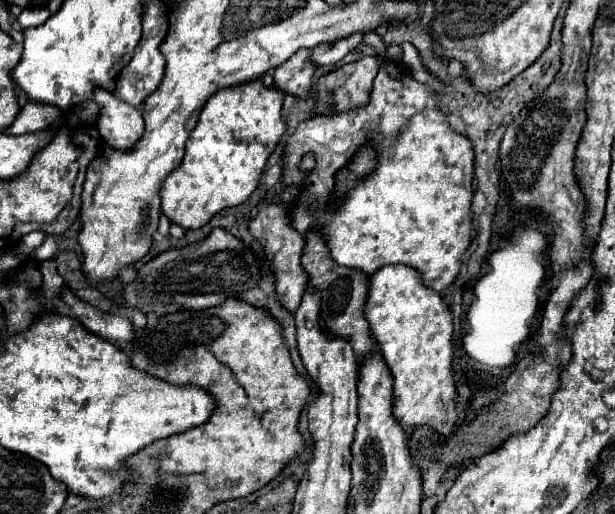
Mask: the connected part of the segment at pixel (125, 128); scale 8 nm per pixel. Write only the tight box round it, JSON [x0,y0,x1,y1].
[93,88,145,150]

